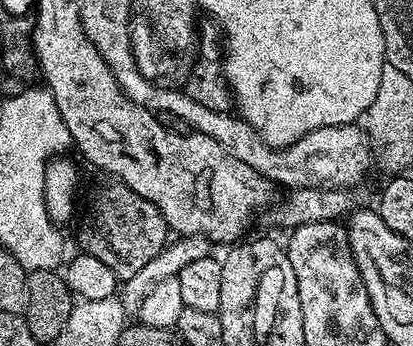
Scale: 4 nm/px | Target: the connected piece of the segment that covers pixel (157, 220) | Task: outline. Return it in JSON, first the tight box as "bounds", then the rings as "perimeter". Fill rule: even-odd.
{"bounds":[78,180,169,282],"perimeter":[[[107,180],[104,186],[96,188],[81,218],[82,214],[78,219],[78,249],[89,256],[97,256],[97,260],[106,264],[121,282],[141,272],[141,268],[145,268],[145,264],[149,264],[149,260],[161,253],[169,242],[167,222],[159,209],[118,180]]]}

